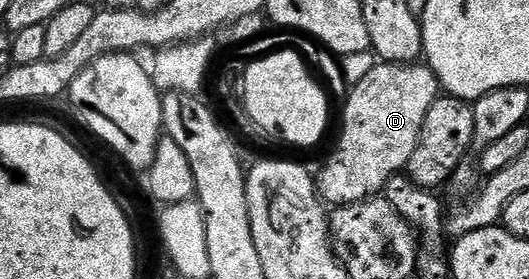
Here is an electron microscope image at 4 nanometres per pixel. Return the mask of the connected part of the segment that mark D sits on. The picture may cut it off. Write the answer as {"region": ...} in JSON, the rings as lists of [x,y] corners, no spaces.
{"region":[[[421,61],[378,62],[352,87],[341,115],[341,148],[326,161],[321,176],[318,174],[315,179],[322,200],[334,208],[380,196],[387,181],[408,168],[423,129],[423,117],[442,94],[436,73]]]}

